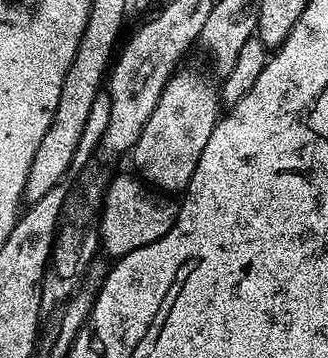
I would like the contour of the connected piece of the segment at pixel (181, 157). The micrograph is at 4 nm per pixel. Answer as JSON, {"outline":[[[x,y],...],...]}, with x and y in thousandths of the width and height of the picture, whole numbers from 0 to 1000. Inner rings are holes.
{"outline":[[[530,193],[512,229],[494,237],[473,313],[460,313],[399,422],[402,472],[482,536],[570,528],[582,492],[595,492],[595,469],[607,469],[607,436],[619,436],[619,413],[631,413],[631,391],[643,391],[643,369],[680,307],[655,229],[649,240],[646,223],[601,196],[552,193]]]}

